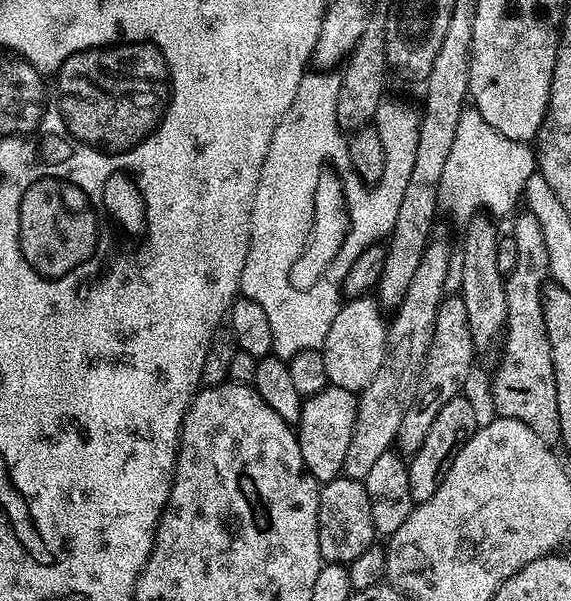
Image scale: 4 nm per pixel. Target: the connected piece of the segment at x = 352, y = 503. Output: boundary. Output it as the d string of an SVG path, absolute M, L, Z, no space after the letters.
M343 475L320 485L318 499L318 547L321 562L348 567L362 551L377 540L374 519L370 516L370 495L366 495L363 481Z

